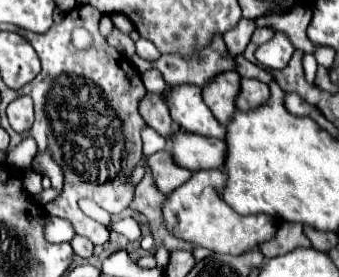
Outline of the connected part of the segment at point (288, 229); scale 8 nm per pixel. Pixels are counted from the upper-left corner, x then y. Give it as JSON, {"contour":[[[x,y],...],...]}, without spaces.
{"contour":[[[279,223],[277,227],[277,237],[259,245],[259,251],[265,257],[275,257],[275,255],[285,255],[297,247],[309,247],[309,239],[303,233],[303,227],[299,223]]]}

